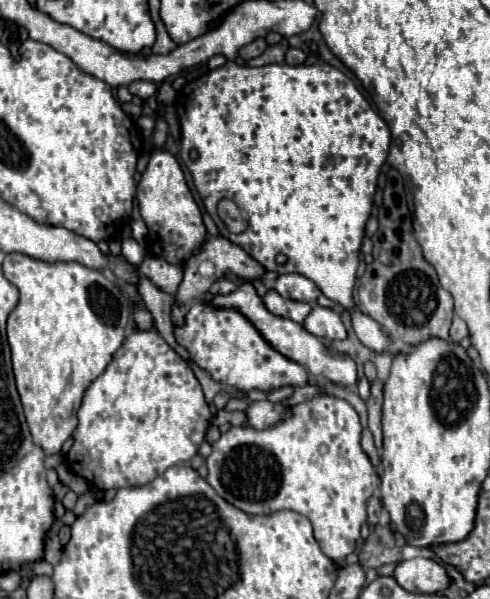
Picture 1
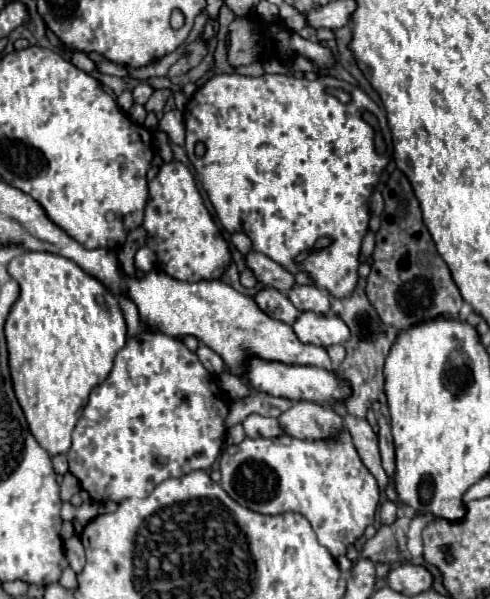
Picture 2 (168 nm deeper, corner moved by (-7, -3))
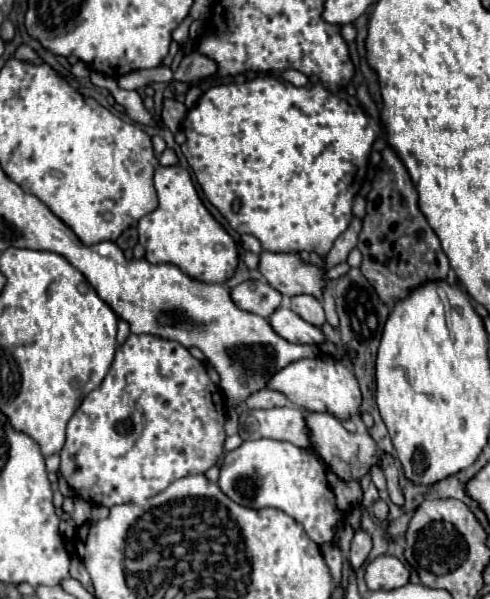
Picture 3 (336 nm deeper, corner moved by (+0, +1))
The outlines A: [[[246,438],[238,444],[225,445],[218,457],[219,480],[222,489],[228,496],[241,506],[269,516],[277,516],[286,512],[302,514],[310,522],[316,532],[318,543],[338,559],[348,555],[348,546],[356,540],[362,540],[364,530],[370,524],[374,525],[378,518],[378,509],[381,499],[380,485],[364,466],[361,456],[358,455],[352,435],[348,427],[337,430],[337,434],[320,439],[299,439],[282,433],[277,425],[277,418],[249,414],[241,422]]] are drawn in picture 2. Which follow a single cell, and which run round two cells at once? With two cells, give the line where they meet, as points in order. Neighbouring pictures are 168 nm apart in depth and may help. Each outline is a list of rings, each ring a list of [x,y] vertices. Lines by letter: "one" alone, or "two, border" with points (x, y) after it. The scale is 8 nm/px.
A: two, border (283, 433), (269, 437), (246, 437)

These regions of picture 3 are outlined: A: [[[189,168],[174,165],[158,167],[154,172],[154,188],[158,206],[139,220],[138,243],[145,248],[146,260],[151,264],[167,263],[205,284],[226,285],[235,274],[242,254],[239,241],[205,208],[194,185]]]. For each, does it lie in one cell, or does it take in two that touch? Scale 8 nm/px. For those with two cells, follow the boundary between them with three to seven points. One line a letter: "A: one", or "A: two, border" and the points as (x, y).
A: one

